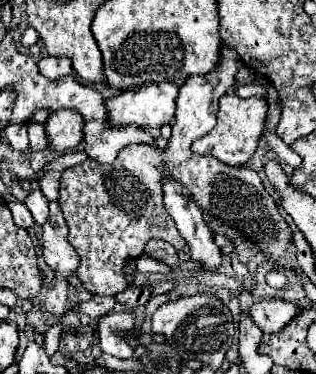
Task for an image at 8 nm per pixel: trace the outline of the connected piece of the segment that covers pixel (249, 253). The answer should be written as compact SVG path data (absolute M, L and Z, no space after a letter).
M223 44L217 72L213 72L213 76L191 76L179 88L175 124L167 148L159 150L145 144L133 144L125 146L111 164L99 164L87 158L61 174L59 204L69 226L67 240L81 258L77 276L93 294L109 296L121 292L125 262L141 256L149 240L167 240L173 248L183 248L185 240L181 240L181 234L163 204L163 178L175 178L191 190L193 200L205 214L207 226L231 242L233 254L237 254L243 264L265 264L269 260L269 264L281 262L281 266L297 264L293 230L263 186L259 174L249 166L227 166L217 158L193 154L189 148L193 138L207 134L215 126L217 102L231 90L239 66L237 54Z

